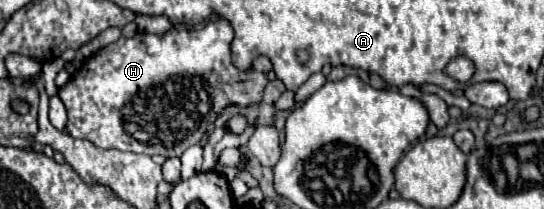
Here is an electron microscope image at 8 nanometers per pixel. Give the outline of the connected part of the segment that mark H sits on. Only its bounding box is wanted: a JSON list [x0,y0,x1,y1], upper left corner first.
[58,19,268,157]

